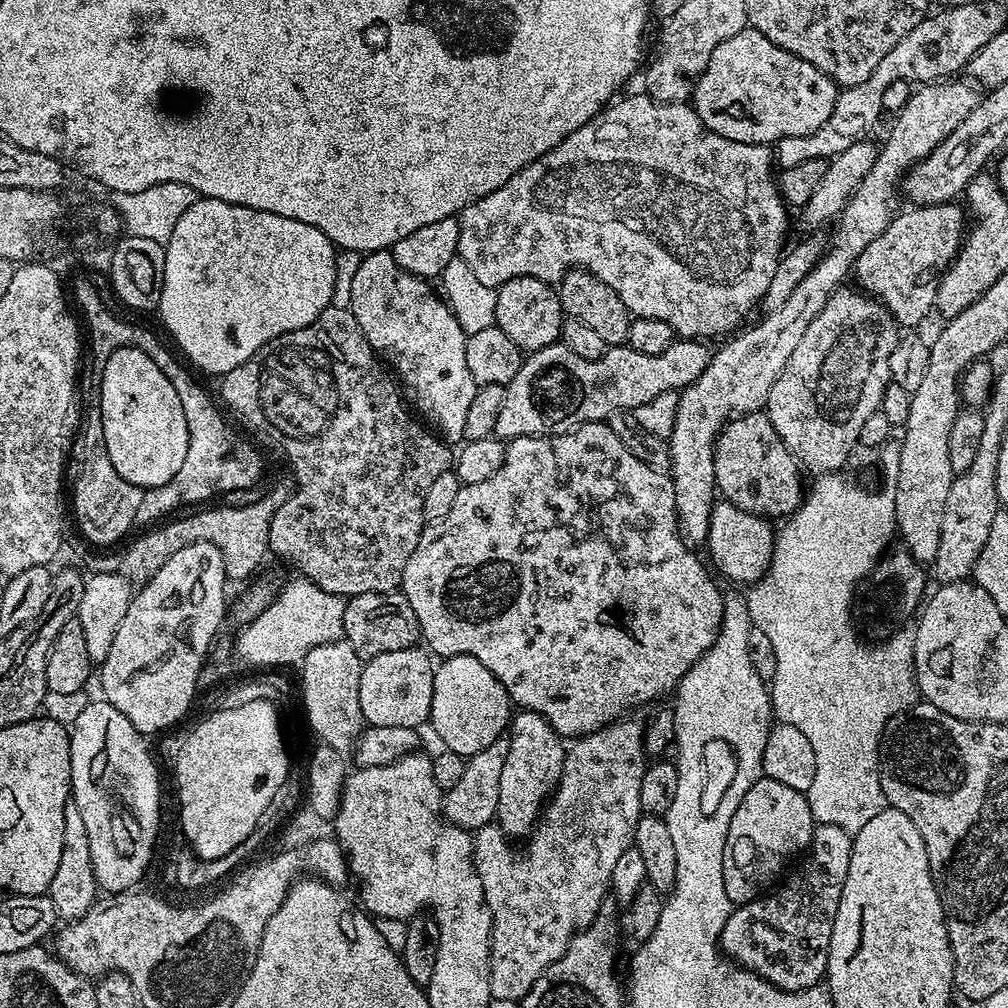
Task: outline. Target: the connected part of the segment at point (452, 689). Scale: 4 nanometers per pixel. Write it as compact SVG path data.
M450 656L441 659L435 665L432 677L434 690L430 725L447 751L467 758L486 750L490 742L505 735L514 705L508 699L502 682L498 682L498 678L494 678L478 658Z

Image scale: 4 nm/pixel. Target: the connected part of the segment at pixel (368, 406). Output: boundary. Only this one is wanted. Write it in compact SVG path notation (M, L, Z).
M329 306L322 310L322 314L318 314L318 318L314 318L314 322L310 322L310 326L302 326L298 330L287 332L266 342L266 346L262 346L250 358L246 358L242 366L234 366L234 370L223 373L221 380L224 381L220 384L219 399L221 401L224 399L228 403L227 411L229 413L232 411L238 419L245 420L250 427L261 428L270 439L277 440L292 455L292 468L296 471L297 478L301 480L301 484L296 489L294 487L291 489L288 501L276 511L270 522L269 553L273 557L276 555L278 559L285 560L288 564L293 564L300 571L297 573L303 579L314 582L314 586L345 598L358 594L394 592L401 587L406 562L410 562L410 554L414 554L414 546L418 546L420 533L426 527L422 514L422 502L426 498L426 490L430 490L430 482L434 482L434 478L438 478L440 472L449 471L454 460L453 449L448 449L451 447L447 443L437 439L419 419L412 420L413 413L406 407L397 381L389 375L386 368L384 373L383 367L385 368L385 365L378 359L377 353L372 351L370 342L362 334L362 326L358 326L352 311L348 308Z

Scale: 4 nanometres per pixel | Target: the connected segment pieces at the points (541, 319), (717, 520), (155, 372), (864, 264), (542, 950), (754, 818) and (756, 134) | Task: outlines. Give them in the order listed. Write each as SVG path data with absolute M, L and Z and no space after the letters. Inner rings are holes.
M519 276L510 278L496 289L496 323L510 338L510 342L517 344L525 353L537 352L560 340L560 327L566 317L560 309L560 297L557 289L551 284L542 282L538 278Z
M721 499L713 503L706 549L712 555L713 562L720 567L722 575L737 580L743 586L751 586L767 574L774 543L774 528L768 524L771 523L765 517L738 510L738 506L728 500Z
M119 348L118 350L114 350L114 354L110 354L110 358L106 358L106 366L98 374L98 380L100 380L98 381L98 387L100 389L104 445L108 451L110 462L114 466L114 470L118 470L118 474L122 474L122 478L126 478L126 482L130 482L142 490L157 488L166 482L170 482L170 478L174 478L174 474L178 474L178 469L181 468L182 461L186 459L186 446L188 445L186 414L182 414L182 402L178 402L178 390L174 390L174 386L170 386L170 378L166 378L166 374L162 374L162 370L158 370L158 366L154 366L154 358L150 358L142 350L138 350L137 348Z
M956 202L922 204L909 207L909 212L897 211L892 217L890 226L886 226L886 230L882 230L882 234L878 234L878 238L874 238L874 242L870 242L870 246L866 246L866 250L862 250L862 254L856 259L854 280L856 276L857 282L855 283L867 295L879 300L888 309L897 325L905 329L915 329L912 327L922 323L927 318L928 311L930 313L933 311L940 277L951 266L952 259L960 253L960 246L964 243L966 235L966 223L964 224L966 212L961 205L961 209L958 205L959 203Z
M632 718L614 720L611 724L606 725L605 728L600 728L597 732L591 732L589 736L581 736L571 741L570 747L564 754L564 765L562 766L560 781L556 784L556 791L552 793L548 803L545 804L540 819L536 821L536 827L532 829L530 835L523 841L523 844L525 844L521 852L508 845L511 844L509 837L505 836L502 829L495 823L487 824L485 828L481 828L475 833L472 842L472 860L476 864L476 873L482 882L484 900L490 906L490 914L492 915L492 953L490 954L490 990L492 991L492 999L512 999L517 1002L523 1000L524 995L534 986L536 979L550 965L558 962L558 958L562 958L562 954L566 954L566 950L573 938L576 937L576 933L581 928L590 926L590 922L594 922L594 918L599 914L601 906L606 903L606 897L609 895L612 883L612 875L614 874L614 866L618 862L618 857L628 848L633 847L634 830L636 829L638 818L642 814L639 795L646 767L646 761L644 761L644 758L646 759L646 728L643 723L640 725L638 721L628 719Z
M757 778L754 786L746 790L742 802L738 802L734 818L730 818L730 830L726 834L726 846L722 854L722 882L726 886L726 898L730 898L732 905L745 904L761 895L769 887L767 884L771 882L772 876L783 870L784 863L791 856L799 857L807 849L808 843L812 841L813 827L812 811L805 793L794 790L783 782Z
M747 26L714 47L692 89L690 103L704 127L722 138L775 145L782 138L814 134L834 110L838 86L818 66L774 46Z

